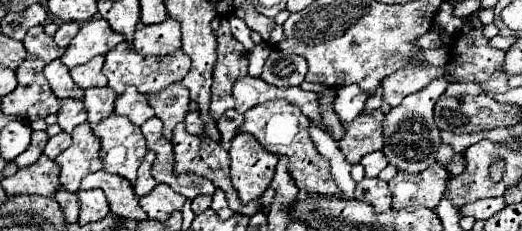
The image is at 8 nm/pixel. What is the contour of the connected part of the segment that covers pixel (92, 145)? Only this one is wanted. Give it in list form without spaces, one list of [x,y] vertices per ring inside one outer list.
[[[80,124],[72,132],[72,144],[62,154],[58,154],[56,164],[60,166],[60,184],[68,192],[80,190],[80,180],[100,170],[100,158],[98,158],[100,142],[96,136],[92,136],[92,130],[88,124]]]

